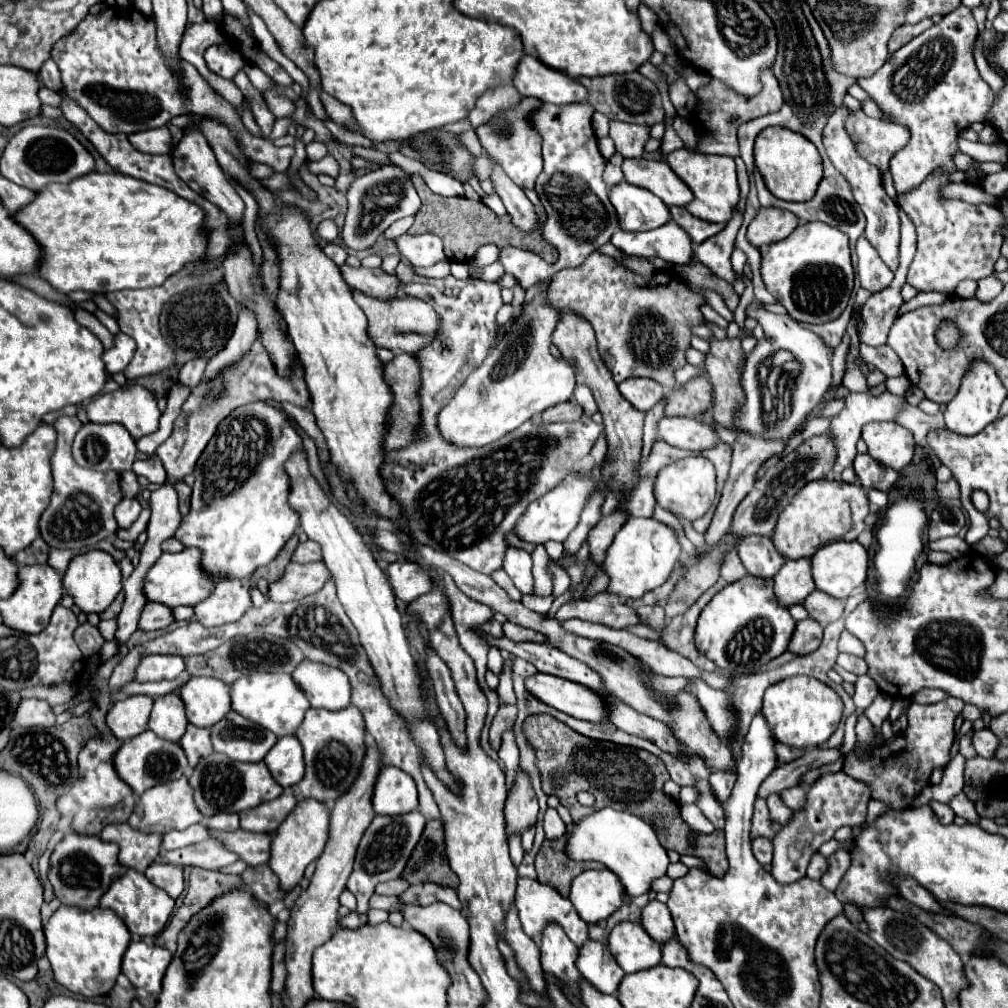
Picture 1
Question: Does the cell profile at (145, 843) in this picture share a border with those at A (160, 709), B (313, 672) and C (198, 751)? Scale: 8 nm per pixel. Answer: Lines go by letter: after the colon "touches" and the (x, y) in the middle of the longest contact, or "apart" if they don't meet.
A: apart
B: apart
C: apart

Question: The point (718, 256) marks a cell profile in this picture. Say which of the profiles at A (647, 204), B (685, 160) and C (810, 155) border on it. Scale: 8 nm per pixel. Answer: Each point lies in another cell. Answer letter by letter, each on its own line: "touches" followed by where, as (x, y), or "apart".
A: apart
B: touches (731, 215)
C: apart

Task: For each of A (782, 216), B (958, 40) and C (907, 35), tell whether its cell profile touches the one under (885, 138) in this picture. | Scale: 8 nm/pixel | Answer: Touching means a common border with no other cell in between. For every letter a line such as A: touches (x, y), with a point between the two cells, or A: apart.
A: apart
B: touches (907, 141)
C: apart

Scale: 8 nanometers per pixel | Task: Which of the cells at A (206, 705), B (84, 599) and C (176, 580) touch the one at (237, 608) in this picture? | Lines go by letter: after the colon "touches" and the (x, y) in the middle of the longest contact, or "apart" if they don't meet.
A: apart
B: apart
C: touches (209, 593)

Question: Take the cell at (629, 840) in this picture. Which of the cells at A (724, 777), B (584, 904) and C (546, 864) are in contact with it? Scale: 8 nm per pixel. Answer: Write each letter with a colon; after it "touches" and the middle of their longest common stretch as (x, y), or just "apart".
A: apart
B: touches (617, 878)
C: touches (579, 860)

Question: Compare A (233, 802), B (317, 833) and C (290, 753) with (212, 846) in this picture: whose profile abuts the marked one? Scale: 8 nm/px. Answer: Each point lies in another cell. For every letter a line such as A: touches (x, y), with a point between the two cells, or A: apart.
A: apart
B: apart
C: apart

